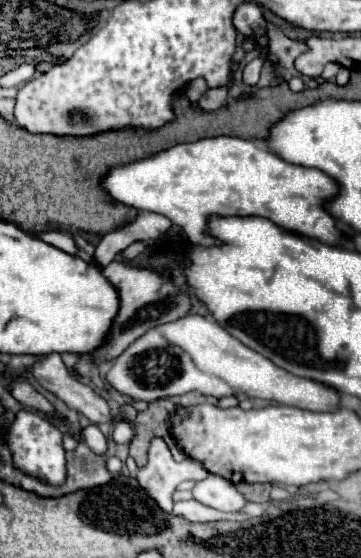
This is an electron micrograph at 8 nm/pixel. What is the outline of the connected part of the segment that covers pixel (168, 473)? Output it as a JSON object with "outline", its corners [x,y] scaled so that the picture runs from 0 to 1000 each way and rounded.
{"outline":[[[429,781],[418,789],[407,835],[380,842],[385,867],[407,878],[407,885],[457,918],[474,918],[474,907],[479,907],[474,885],[496,864],[507,864],[507,860],[568,860],[568,853],[579,853],[579,846],[562,849],[562,835],[557,835],[557,849],[524,849],[524,842],[512,842],[496,828],[485,828],[468,799],[440,781]]]}

